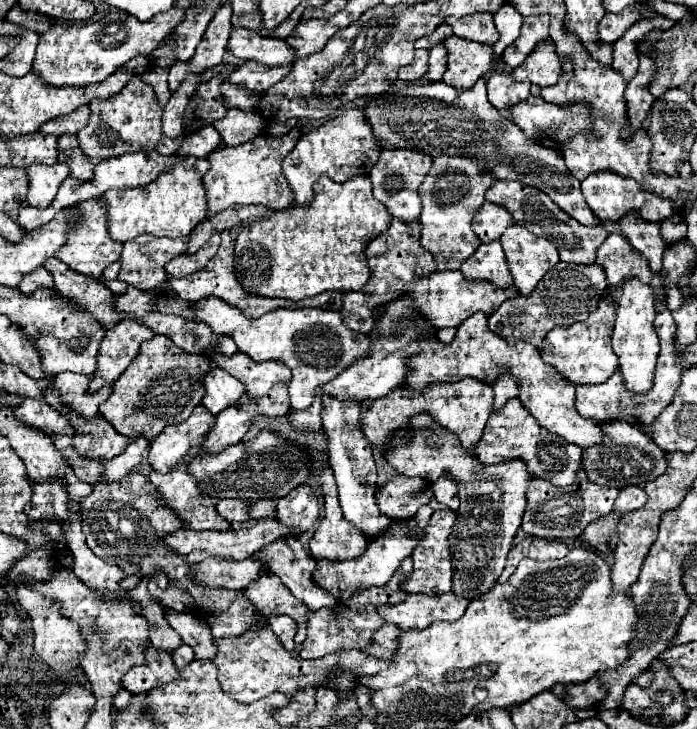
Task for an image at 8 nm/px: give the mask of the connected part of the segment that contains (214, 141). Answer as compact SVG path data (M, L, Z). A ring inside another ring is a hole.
M205 125L205 129L193 133L193 137L189 137L189 141L185 141L185 145L177 151L183 157L193 155L193 157L207 157L211 151L215 151L219 145L223 143L221 133L213 127L213 125Z

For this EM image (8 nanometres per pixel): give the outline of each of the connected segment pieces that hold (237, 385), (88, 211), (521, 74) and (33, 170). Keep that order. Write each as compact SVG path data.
M211 369L205 375L205 397L203 397L203 405L217 415L219 411L223 411L229 405L235 405L235 401L245 393L245 385L239 379L233 379L229 373L225 373L223 369Z
M89 199L81 203L81 213L85 213L85 221L73 229L69 235L67 245L57 253L57 259L61 259L65 265L69 265L73 271L89 277L101 277L101 273L119 259L121 255L121 243L113 241L105 229L105 209L101 209L101 199Z
M549 39L537 45L537 53L533 53L533 57L527 57L517 69L513 69L511 77L529 81L539 87L549 87L557 83L559 71L561 71L561 63L555 53L555 45Z
M55 163L55 165L29 165L29 193L27 203L37 209L45 209L53 197L57 195L57 189L61 183L69 177L69 167Z

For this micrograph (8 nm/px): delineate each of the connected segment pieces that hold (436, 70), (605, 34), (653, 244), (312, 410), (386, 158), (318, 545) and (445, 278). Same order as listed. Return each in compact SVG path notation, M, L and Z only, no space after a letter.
M435 45L429 49L429 71L425 73L427 81L441 81L443 73L447 69L447 49L443 45Z
M629 7L625 9L625 13L613 15L613 13L605 13L605 17L599 23L599 39L601 43L613 43L617 41L617 37L621 37L621 33L625 33L625 29L629 25L633 25L635 21L639 21L641 15Z
M627 213L625 217L619 219L619 227L621 227L621 235L637 251L641 251L653 265L653 271L659 273L661 257L667 247L667 243L661 237L661 223L659 221L643 221L639 213Z
M315 395L313 405L303 411L291 411L291 423L297 429L309 429L309 431L321 429L321 397Z
M385 149L379 157L379 161L373 165L369 179L373 181L373 195L377 201L387 205L389 213L405 223L411 223L421 213L421 201L419 201L419 185L425 179L425 175L431 169L431 159L423 153L411 151L411 149Z
M325 467L319 483L325 493L325 517L309 541L311 557L327 561L347 561L359 557L365 551L367 539L361 537L357 529L349 529L349 523L343 519L337 485L329 467Z
M435 271L429 277L431 279L421 281L421 285L415 285L409 293L415 297L423 317L427 317L437 329L459 327L467 317L471 317L477 311L483 311L485 315L491 315L499 309L499 305L503 301L519 295L515 285L509 285L507 289L501 289L501 287L495 287L491 281L465 279L461 271L445 271L445 273Z

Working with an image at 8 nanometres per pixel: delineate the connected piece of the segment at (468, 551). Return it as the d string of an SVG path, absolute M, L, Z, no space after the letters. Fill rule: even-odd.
M419 413L409 419L405 429L395 429L389 435L385 461L401 475L423 477L435 481L441 475L451 475L459 485L459 519L453 525L449 549L453 557L453 591L461 597L477 599L487 593L505 567L505 557L513 547L513 537L521 525L527 507L525 491L533 481L523 459L509 459L495 465L479 463L475 455L461 447L461 441L445 427L441 427L429 413Z

